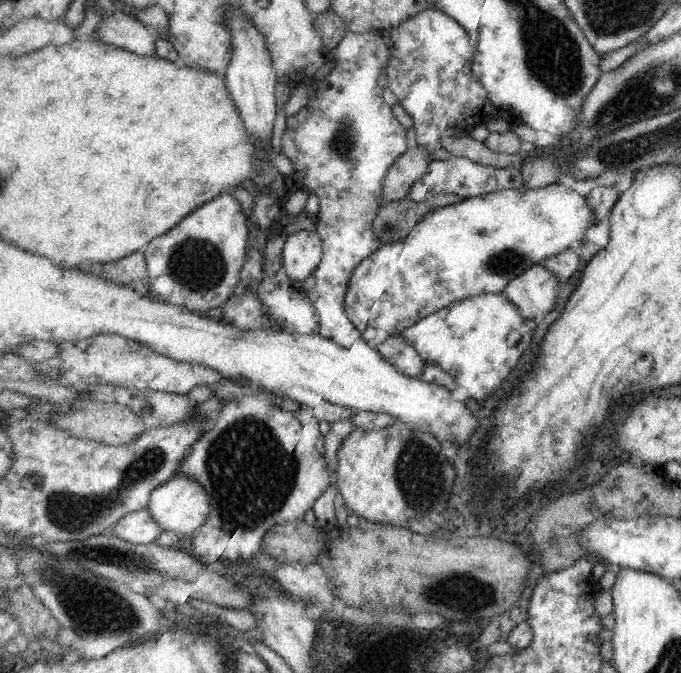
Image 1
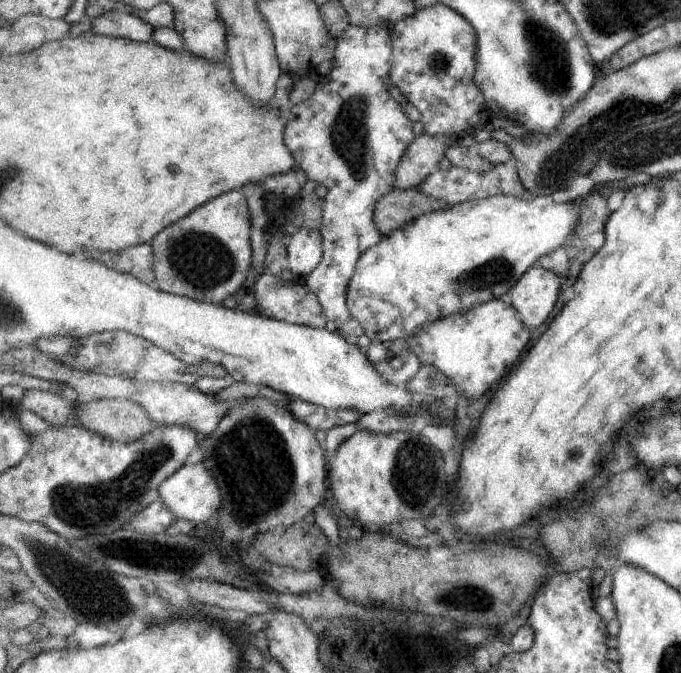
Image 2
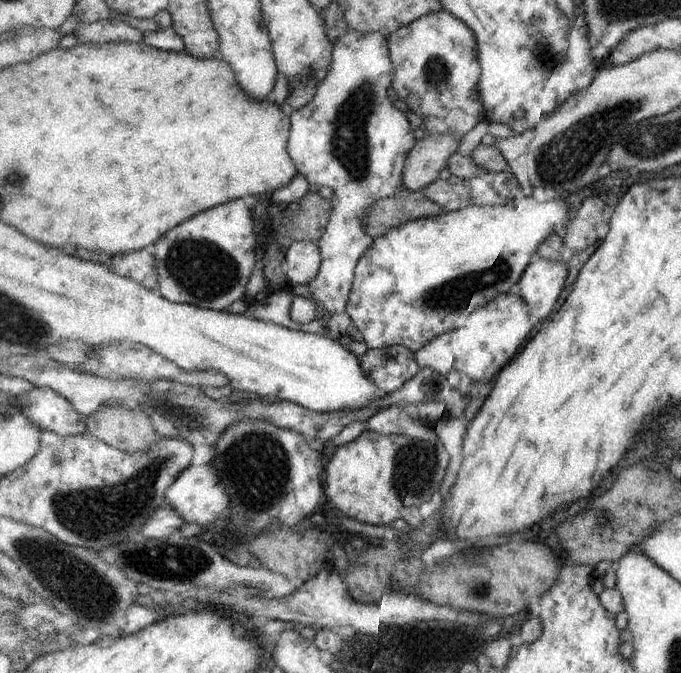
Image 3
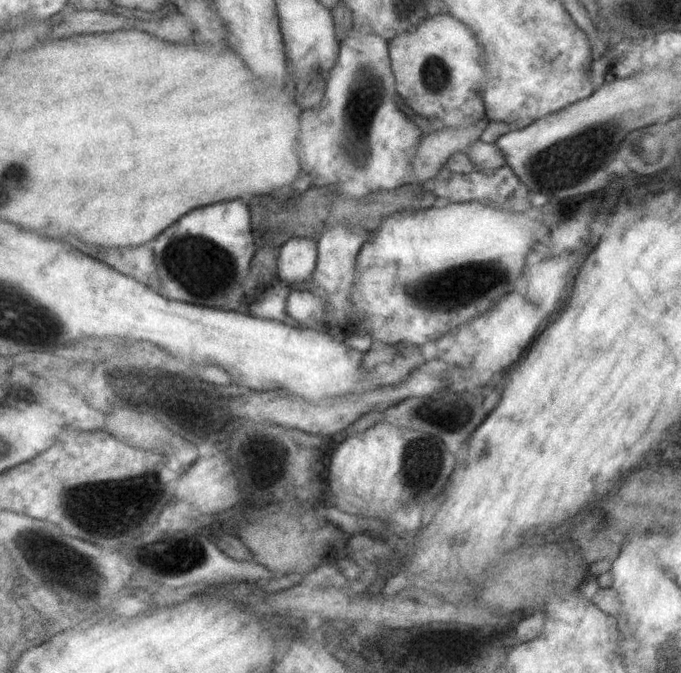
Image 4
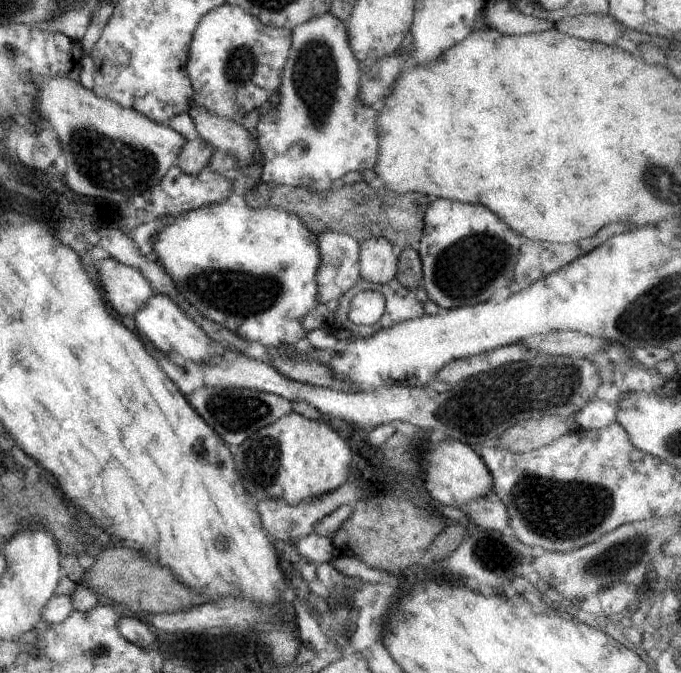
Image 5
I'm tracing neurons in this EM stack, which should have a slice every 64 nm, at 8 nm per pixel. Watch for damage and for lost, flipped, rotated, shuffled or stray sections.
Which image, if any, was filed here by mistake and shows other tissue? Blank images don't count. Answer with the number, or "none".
none

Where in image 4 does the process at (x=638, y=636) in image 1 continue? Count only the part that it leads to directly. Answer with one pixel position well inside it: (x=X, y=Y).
(x=666, y=620)

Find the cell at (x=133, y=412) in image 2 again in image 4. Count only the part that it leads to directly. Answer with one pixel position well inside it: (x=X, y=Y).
(x=139, y=431)

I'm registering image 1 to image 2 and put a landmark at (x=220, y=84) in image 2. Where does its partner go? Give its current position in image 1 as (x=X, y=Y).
(x=217, y=90)

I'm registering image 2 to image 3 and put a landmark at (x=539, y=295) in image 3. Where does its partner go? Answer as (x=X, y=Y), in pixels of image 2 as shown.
(x=537, y=301)

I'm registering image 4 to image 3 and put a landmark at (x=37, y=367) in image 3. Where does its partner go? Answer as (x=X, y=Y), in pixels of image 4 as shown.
(x=47, y=364)

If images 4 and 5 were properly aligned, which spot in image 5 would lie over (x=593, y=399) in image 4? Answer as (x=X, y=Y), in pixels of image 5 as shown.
(x=95, y=402)

